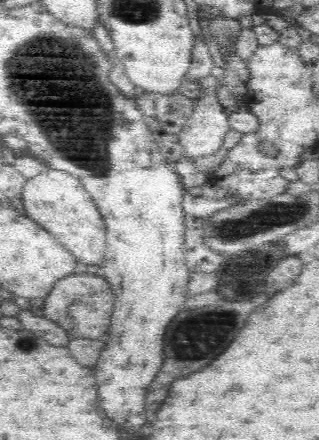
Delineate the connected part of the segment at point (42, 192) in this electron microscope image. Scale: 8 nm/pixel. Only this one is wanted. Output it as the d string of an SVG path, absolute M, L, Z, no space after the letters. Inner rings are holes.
M41 165L37 173L40 175L32 175L34 179L28 175L28 181L20 193L22 206L26 209L24 214L42 229L52 233L54 239L66 247L80 263L96 265L104 253L105 225L80 178L67 170L56 171L50 165Z

